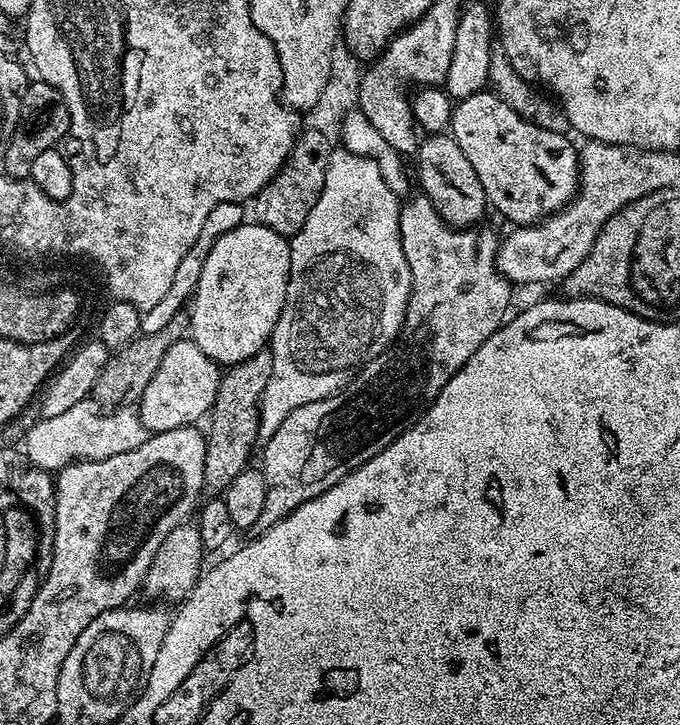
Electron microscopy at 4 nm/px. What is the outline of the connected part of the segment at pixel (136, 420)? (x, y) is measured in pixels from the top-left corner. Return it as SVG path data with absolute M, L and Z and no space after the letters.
M75 404L64 412L48 414L45 420L37 419L27 429L28 437L24 436L22 440L29 463L47 470L59 470L78 460L105 460L114 454L129 452L145 440L146 429L135 411L120 410L115 414L105 414L95 407L88 407Z

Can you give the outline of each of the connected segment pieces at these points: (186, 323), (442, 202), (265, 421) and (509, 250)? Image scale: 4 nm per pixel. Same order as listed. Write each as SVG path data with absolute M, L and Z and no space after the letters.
M181 310L178 314L174 314L174 318L170 318L170 322L162 330L149 336L141 334L126 347L109 355L106 366L102 366L102 374L98 374L94 382L91 399L97 400L95 403L104 410L120 410L125 406L135 405L139 401L142 390L150 384L150 378L154 378L154 370L158 370L158 362L162 362L162 354L166 354L166 350L174 342L185 339L189 335L191 326L191 311Z
M451 134L425 135L418 144L419 156L423 195L430 198L439 216L454 228L468 230L479 225L479 220L484 216L484 208L489 207L489 200L474 166L470 164L470 159L466 158L455 138Z
M349 155L347 159L348 164L336 162L329 167L320 197L314 202L306 222L290 240L286 302L270 341L274 370L260 400L260 435L264 438L272 436L274 430L282 426L292 409L343 392L358 370L364 368L360 360L368 364L364 356L371 352L375 358L376 348L380 348L392 332L401 335L396 324L403 328L406 324L400 318L400 308L407 312L410 308L404 301L404 292L412 295L412 271L410 266L404 268L406 254L400 256L403 242L396 244L401 201L390 190L385 172L375 160L356 155Z
M579 170L578 184L574 198L559 211L537 223L513 227L508 240L499 243L496 267L513 285L563 282L590 254L596 236L616 212L602 208L602 170Z

